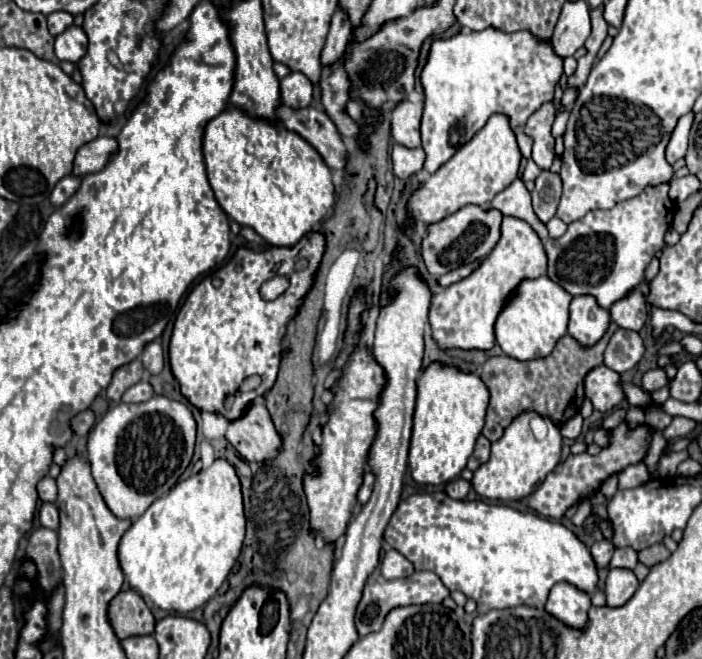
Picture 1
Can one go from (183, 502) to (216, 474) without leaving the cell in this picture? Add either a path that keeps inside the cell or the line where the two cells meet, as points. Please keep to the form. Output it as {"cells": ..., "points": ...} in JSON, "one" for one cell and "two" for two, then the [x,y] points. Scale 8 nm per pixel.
{"cells":"one","points":[[184,502],[206,488]]}

